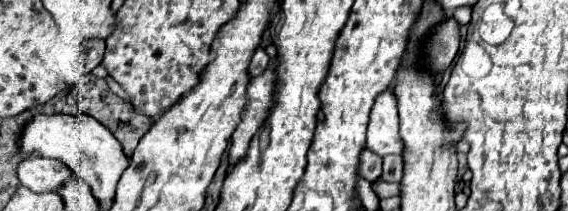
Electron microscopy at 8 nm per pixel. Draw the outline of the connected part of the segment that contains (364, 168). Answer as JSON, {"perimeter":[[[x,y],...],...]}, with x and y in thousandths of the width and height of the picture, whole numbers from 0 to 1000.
{"perimeter":[[[650,701],[636,711],[636,749],[632,749],[632,825],[639,844],[646,844],[650,863],[664,853],[664,834],[671,834],[671,787],[674,787],[674,749],[664,739],[660,720],[653,720]]]}

